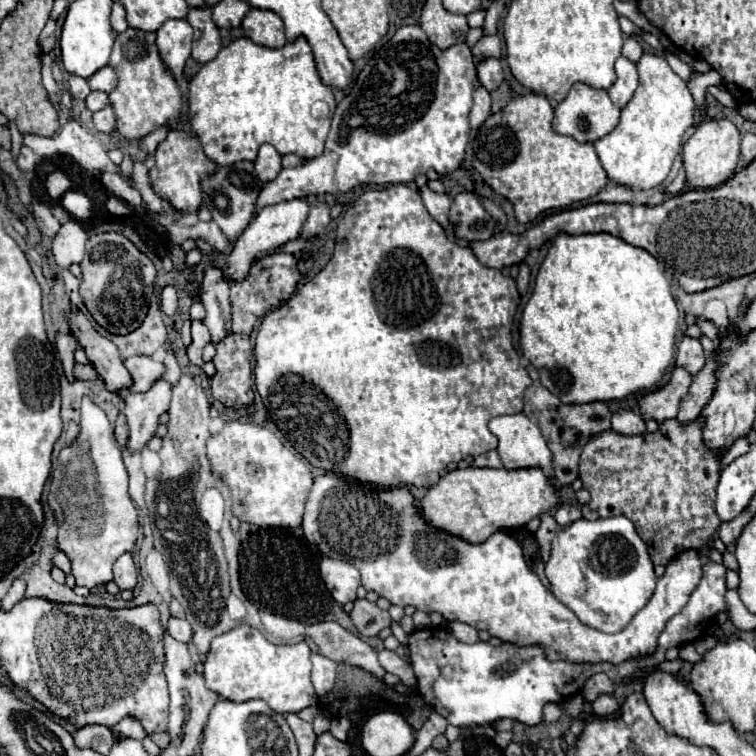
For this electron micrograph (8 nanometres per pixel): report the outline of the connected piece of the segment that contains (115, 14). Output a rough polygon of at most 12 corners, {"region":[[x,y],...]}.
{"region":[[120,2],[112,6],[112,28],[124,32],[128,28],[126,12]]}

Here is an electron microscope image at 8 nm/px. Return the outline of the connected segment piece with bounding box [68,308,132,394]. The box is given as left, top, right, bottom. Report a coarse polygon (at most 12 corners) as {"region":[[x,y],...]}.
{"region":[[78,308],[72,334],[110,392],[132,386],[116,344],[98,334]]}

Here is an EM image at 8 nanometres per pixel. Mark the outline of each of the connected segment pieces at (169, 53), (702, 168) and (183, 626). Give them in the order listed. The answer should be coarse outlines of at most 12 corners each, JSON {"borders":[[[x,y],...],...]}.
{"borders":[[[184,18],[158,28],[158,50],[180,76],[192,50],[192,28]],[[702,122],[682,148],[686,180],[724,184],[740,158],[740,130]],[[170,618],[168,634],[178,642],[192,640],[188,620]]]}

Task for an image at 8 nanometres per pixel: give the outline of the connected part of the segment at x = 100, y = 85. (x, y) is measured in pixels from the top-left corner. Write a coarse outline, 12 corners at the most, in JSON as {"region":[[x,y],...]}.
{"region":[[110,66],[100,68],[90,76],[92,90],[110,92],[118,82]]}

